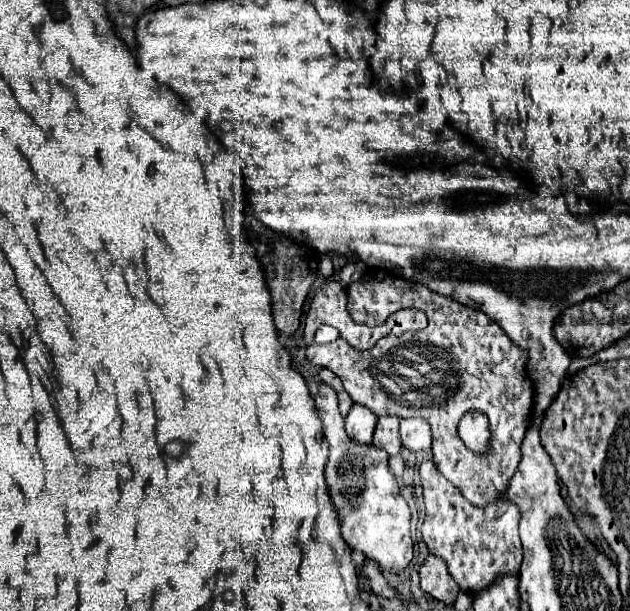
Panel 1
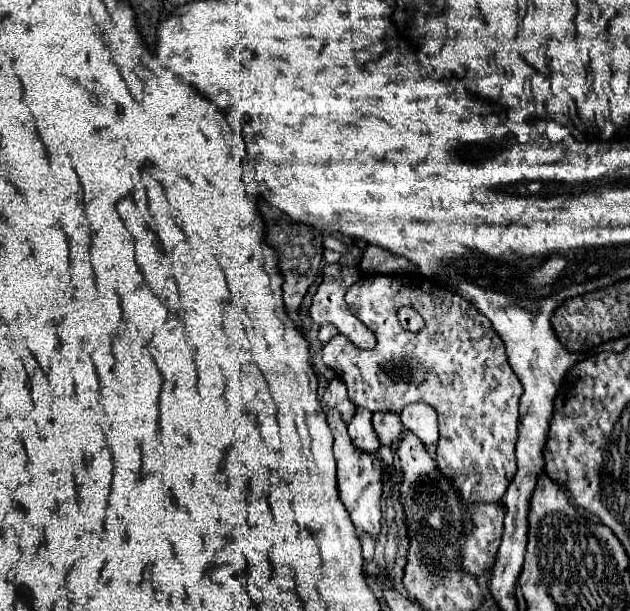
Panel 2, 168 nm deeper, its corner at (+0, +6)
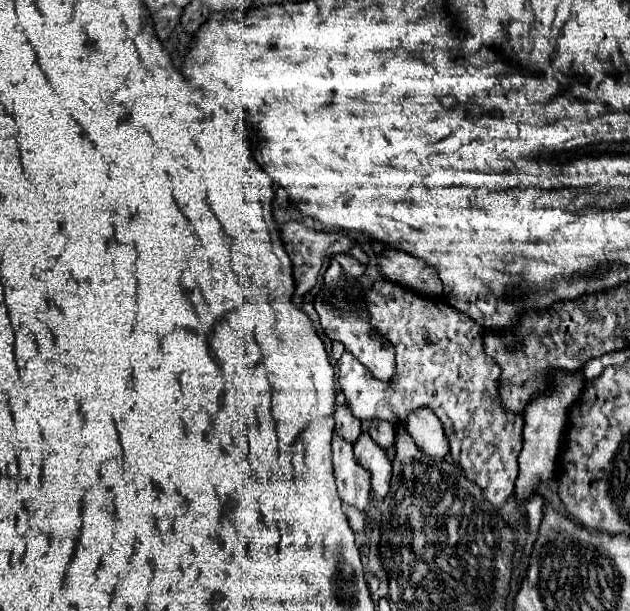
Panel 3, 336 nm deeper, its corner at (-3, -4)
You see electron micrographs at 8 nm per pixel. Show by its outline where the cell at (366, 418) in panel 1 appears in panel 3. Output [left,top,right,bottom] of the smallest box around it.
[353,430,391,498]

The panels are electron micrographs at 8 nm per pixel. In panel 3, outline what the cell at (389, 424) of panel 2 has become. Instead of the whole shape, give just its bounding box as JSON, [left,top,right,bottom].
[369,420,395,448]

